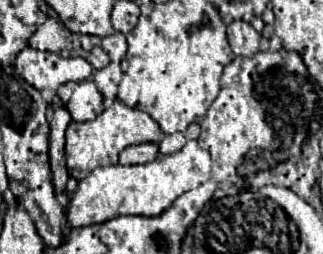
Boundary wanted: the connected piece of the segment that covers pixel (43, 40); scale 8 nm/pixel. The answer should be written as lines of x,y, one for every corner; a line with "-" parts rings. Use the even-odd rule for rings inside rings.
47,17
45,23
39,25
37,31
33,33
29,45
31,45
31,47
41,47
41,49
45,49
45,51
55,51
55,53
59,53
59,51
63,49
63,45
65,45
65,37
63,37
59,25
57,25
51,17

